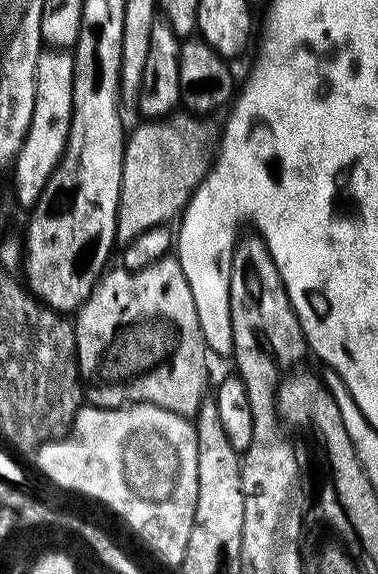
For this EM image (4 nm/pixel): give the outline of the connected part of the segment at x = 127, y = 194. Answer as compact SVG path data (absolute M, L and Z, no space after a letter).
M170 113L164 117L153 117L141 121L137 128L128 132L123 153L123 173L121 174L121 192L119 193L119 209L117 210L117 233L122 240L128 241L139 237L152 227L168 224L168 219L176 220L190 197L201 184L206 175L213 169L213 161L217 157L219 146L219 127L209 117L192 113Z

